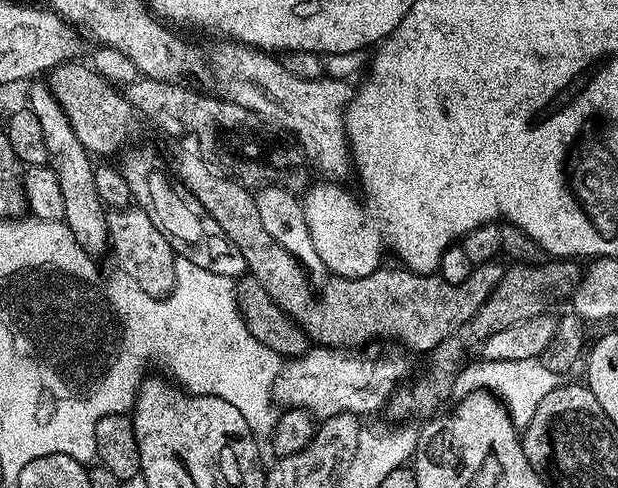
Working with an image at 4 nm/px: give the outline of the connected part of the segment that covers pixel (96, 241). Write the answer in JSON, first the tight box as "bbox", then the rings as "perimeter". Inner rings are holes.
{"bbox":[29,81,109,257],"perimeter":[[[35,81],[30,84],[31,100],[29,106],[33,113],[37,113],[37,122],[41,124],[41,130],[45,132],[45,149],[47,150],[47,163],[57,173],[57,181],[61,184],[61,197],[65,197],[65,213],[62,222],[77,237],[77,243],[81,245],[92,257],[109,247],[107,238],[108,208],[103,206],[101,197],[97,193],[97,181],[95,180],[96,164],[93,162],[91,152],[81,145],[77,133],[67,117],[65,109],[61,109],[57,97],[53,97],[50,86],[46,82]]]}

